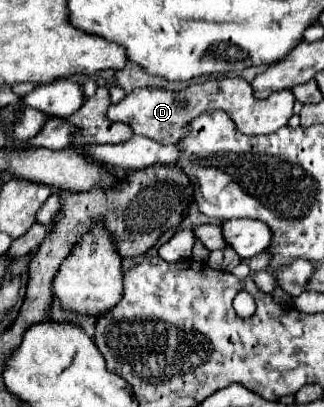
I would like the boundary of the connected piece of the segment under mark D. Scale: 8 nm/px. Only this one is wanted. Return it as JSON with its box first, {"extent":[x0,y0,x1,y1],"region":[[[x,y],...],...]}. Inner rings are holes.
{"extent":[108,78,294,144],"region":[[[220,78],[208,80],[202,84],[192,84],[186,90],[170,92],[160,88],[140,88],[126,94],[126,98],[108,108],[108,118],[112,122],[124,122],[132,126],[136,136],[150,138],[158,144],[176,144],[188,130],[188,124],[206,114],[208,110],[224,110],[238,126],[242,134],[262,136],[272,134],[288,124],[292,118],[294,96],[290,90],[278,90],[270,94],[266,100],[258,100],[252,96],[252,86],[244,78]]]}

